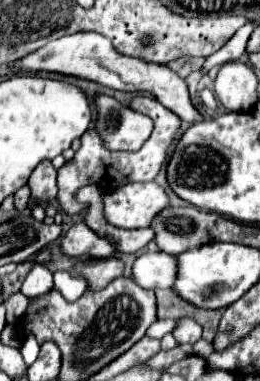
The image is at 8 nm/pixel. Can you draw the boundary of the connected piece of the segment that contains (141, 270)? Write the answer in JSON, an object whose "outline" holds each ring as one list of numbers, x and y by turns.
{"outline":[[143,253,135,259,131,279,143,289,169,289,175,281,177,259,169,253]]}

